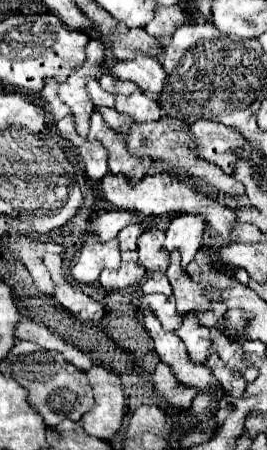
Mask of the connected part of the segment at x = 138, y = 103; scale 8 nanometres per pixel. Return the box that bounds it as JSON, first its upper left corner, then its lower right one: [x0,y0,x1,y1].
[115,89,161,123]

